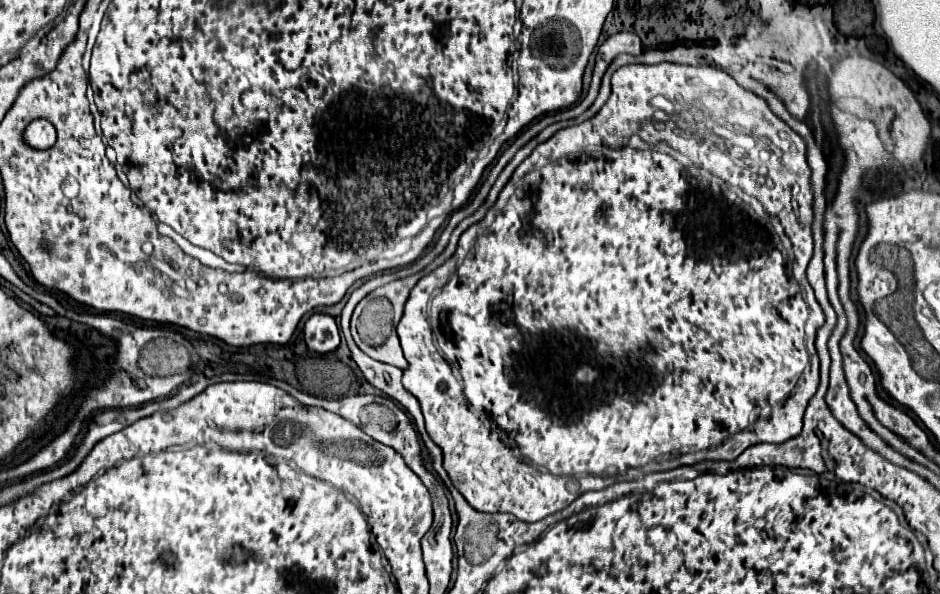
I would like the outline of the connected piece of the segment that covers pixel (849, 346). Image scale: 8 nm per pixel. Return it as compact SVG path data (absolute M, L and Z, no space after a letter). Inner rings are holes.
M846 308L846 314L848 314L848 332L844 334L842 342L840 342L840 350L842 350L842 356L844 356L844 373L847 382L852 384L852 376L856 374L862 374L864 378L868 374L874 374L868 366L868 362L864 360L864 356L854 348L854 338L856 338L856 332L858 332L858 326L860 326L860 316L858 316L858 310L852 312L852 308Z

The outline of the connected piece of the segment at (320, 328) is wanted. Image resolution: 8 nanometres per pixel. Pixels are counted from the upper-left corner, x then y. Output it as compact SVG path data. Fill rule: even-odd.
M316 312L308 318L304 326L304 338L306 338L308 348L318 354L332 352L340 344L340 334L338 334L338 326L334 318L322 312Z

